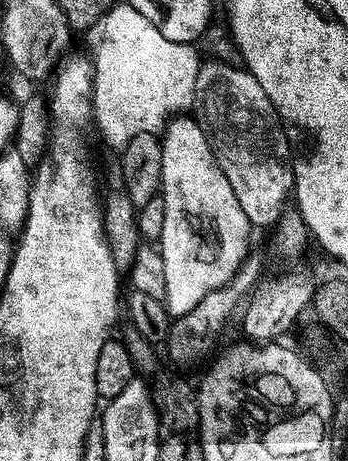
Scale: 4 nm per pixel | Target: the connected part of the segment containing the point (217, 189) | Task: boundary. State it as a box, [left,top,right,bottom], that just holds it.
[158,124,252,311]

